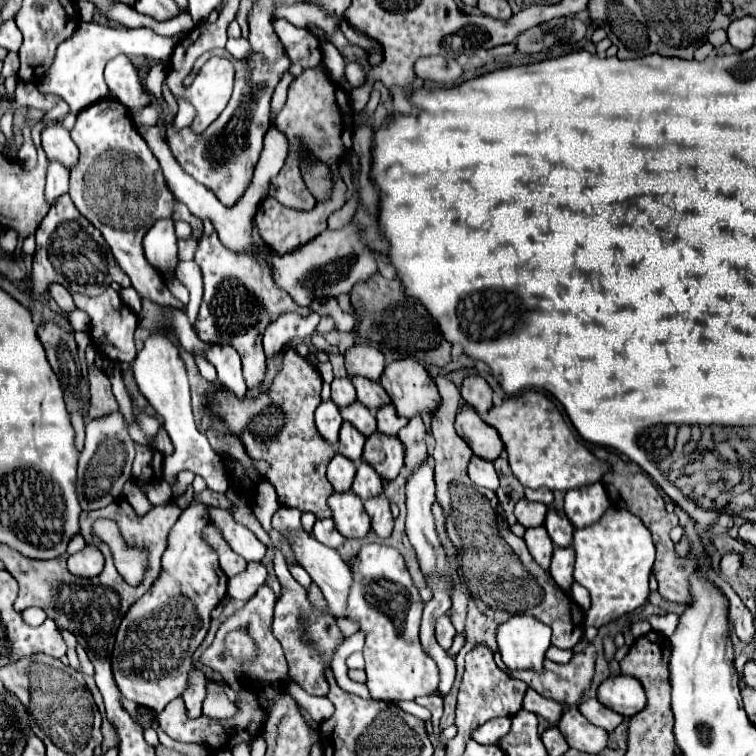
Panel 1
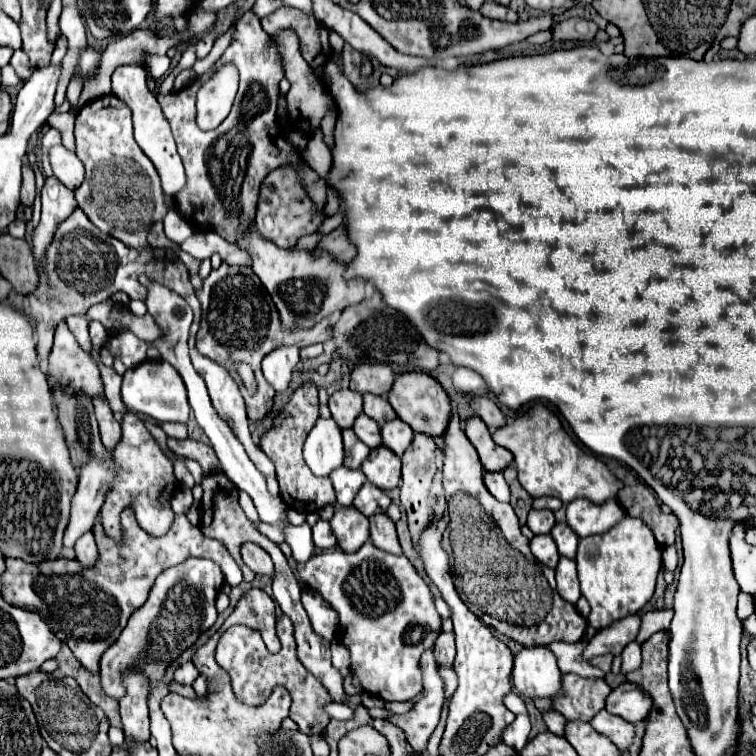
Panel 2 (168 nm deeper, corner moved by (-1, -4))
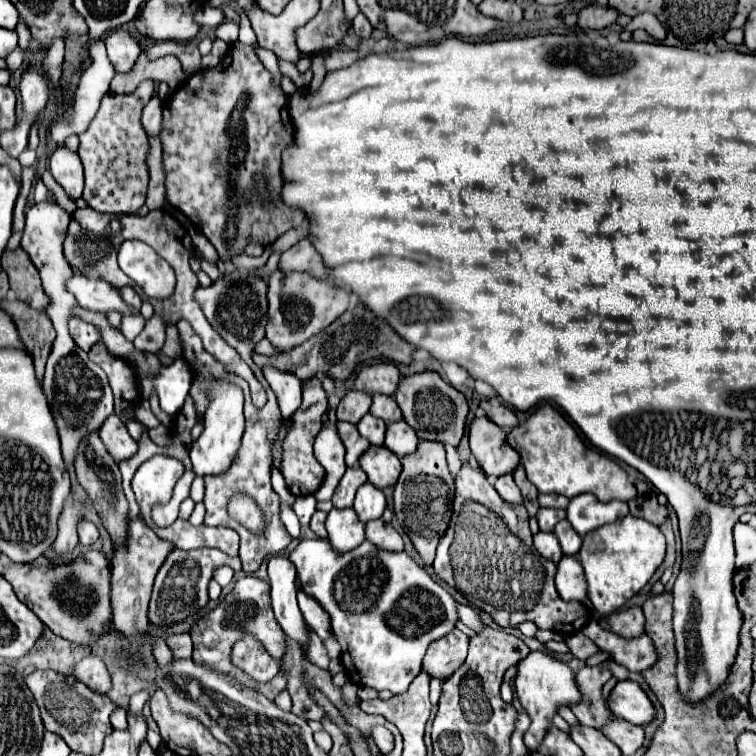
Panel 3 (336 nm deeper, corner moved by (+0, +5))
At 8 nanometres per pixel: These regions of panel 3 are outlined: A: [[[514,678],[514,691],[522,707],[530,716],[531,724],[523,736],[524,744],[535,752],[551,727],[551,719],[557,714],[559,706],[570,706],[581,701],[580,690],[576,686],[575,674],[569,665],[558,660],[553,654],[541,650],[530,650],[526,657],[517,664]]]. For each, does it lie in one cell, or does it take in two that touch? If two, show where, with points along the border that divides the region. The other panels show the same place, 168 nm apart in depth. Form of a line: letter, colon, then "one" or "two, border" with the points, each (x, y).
A: one

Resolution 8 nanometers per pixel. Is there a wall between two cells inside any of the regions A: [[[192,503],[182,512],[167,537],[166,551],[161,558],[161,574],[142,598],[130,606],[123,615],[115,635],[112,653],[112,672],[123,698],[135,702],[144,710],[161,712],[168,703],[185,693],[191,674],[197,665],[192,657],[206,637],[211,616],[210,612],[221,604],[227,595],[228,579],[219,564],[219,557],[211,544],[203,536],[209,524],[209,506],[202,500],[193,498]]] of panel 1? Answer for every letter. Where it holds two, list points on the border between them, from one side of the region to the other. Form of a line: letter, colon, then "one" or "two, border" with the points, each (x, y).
A: one

